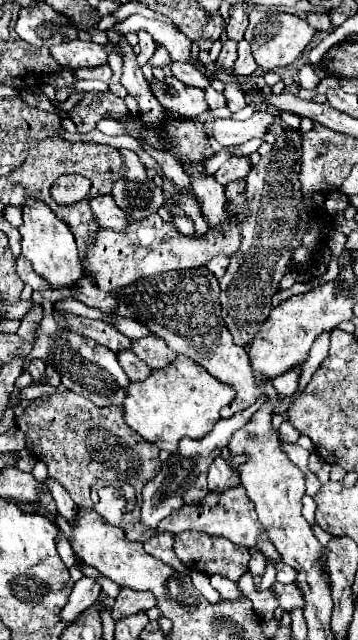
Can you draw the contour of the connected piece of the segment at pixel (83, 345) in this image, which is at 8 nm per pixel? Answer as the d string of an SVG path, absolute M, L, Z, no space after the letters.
M45 307L45 315L41 321L41 331L37 331L37 343L31 351L31 357L37 357L49 365L61 375L61 383L83 397L87 397L95 405L121 405L125 401L125 387L131 383L125 375L123 367L117 361L117 355L109 351L103 345L93 343L91 339L85 339L73 331L61 331L53 317L53 307Z

